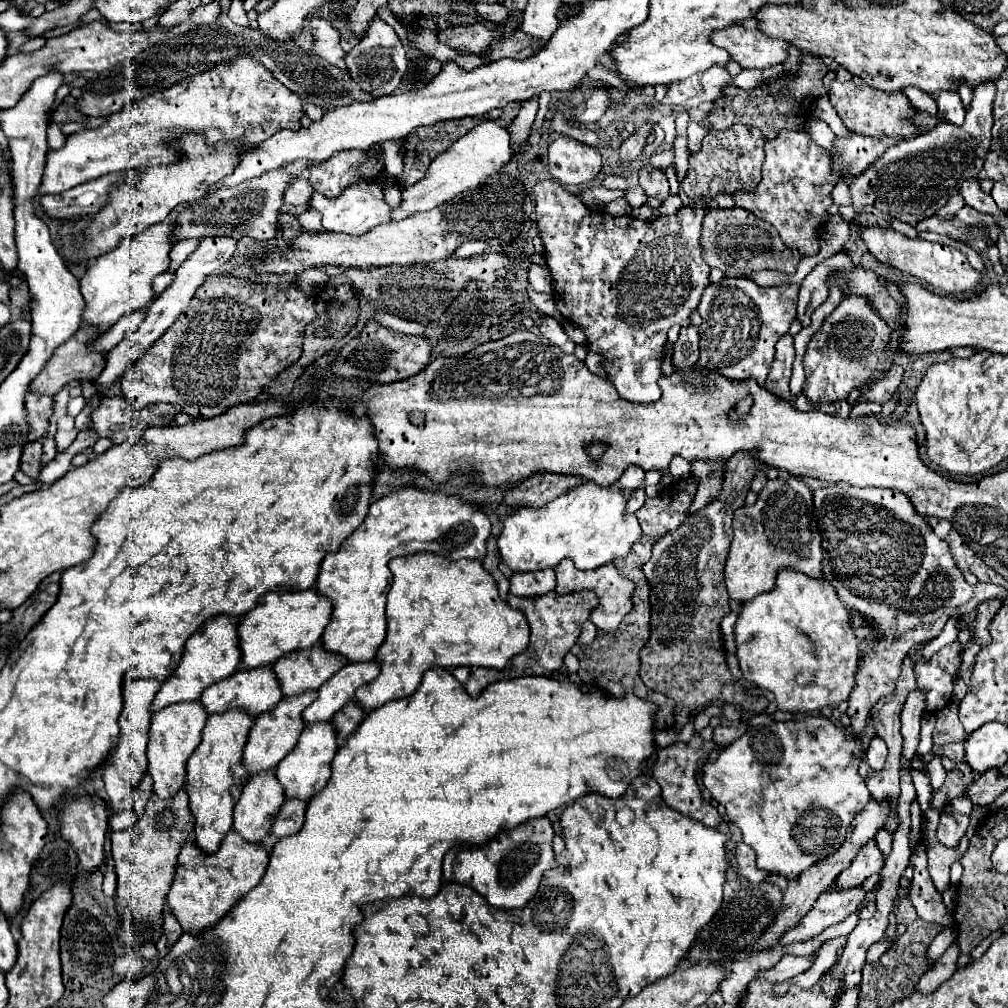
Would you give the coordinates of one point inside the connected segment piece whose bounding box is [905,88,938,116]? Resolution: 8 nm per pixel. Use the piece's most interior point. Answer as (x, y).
(922, 101)

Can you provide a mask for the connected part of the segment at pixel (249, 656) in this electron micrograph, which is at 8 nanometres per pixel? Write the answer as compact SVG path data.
M315 588L303 592L269 592L257 606L247 612L237 626L239 650L241 650L241 668L263 668L273 666L281 656L311 648L323 636L323 630L331 618L331 602L321 596Z

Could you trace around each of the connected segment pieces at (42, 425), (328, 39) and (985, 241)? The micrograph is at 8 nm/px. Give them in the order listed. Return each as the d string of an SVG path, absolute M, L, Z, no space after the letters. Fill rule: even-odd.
M27 394L27 420L31 424L31 432L29 432L29 440L39 440L43 438L43 434L47 432L47 422L51 418L51 398L47 396L37 396L37 394Z
M313 18L311 20L311 32L315 36L315 46L313 52L325 58L329 64L345 70L345 52L339 46L339 32L331 22L323 18Z
M967 204L951 220L941 220L939 216L931 216L919 222L915 228L917 232L927 230L949 236L951 240L963 242L977 252L985 252L989 246L995 246L999 238L999 226L995 218L971 210L971 206Z

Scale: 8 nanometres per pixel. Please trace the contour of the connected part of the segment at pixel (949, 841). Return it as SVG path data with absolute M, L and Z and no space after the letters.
M945 810L937 826L937 838L941 844L955 848L961 836L967 832L967 826L969 826L969 816L959 814L955 810Z

